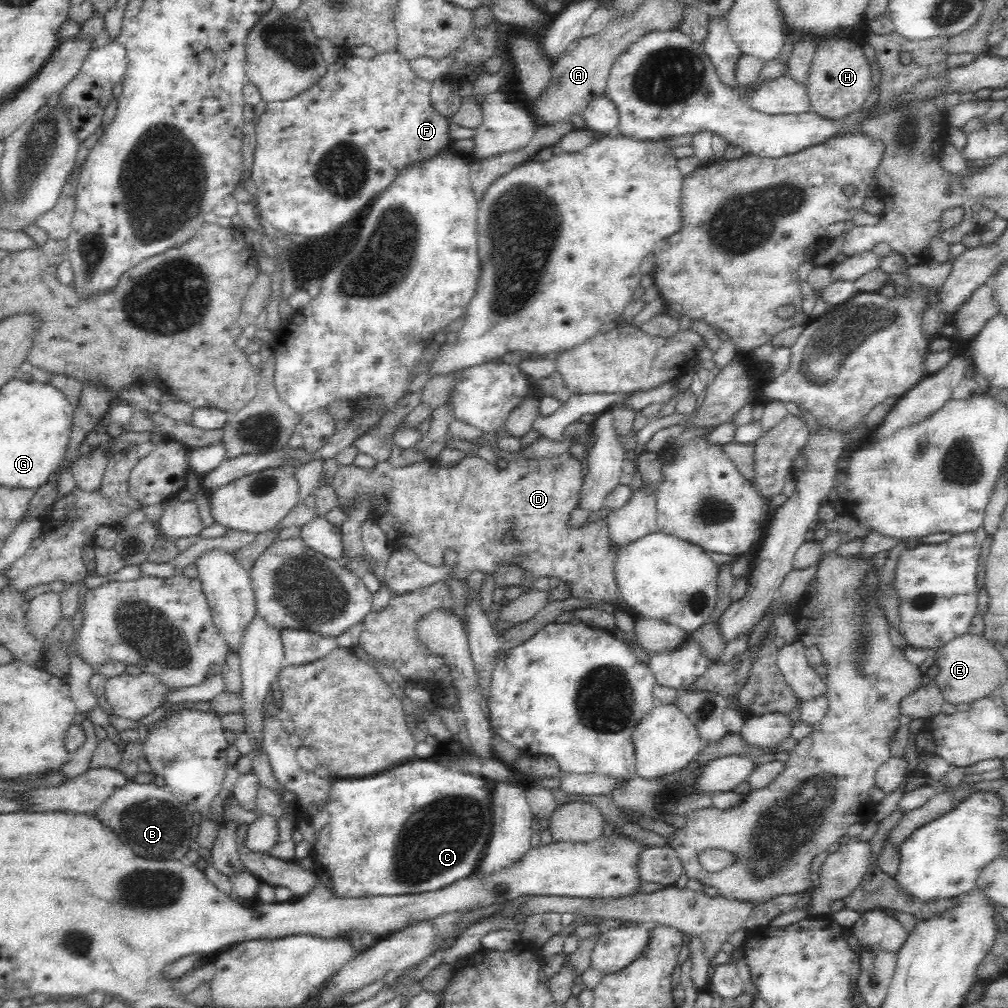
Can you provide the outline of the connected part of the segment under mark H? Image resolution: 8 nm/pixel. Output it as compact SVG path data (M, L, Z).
M834 35L817 41L807 76L807 95L814 112L830 121L839 121L858 111L873 88L870 67L862 44L852 40L850 35Z

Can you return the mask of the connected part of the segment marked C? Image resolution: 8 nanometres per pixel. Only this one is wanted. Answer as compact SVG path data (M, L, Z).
M413 758L412 760L395 765L375 775L368 777L339 778L329 790L330 802L319 808L308 820L315 832L315 842L311 855L318 868L326 869L332 875L334 890L341 897L364 897L366 896L398 896L405 894L435 891L454 884L456 880L462 880L477 872L478 864L482 860L486 844L490 840L490 832L493 826L493 815L491 806L491 794L484 777L471 774L463 774L452 768L442 766L440 762L430 762L426 759Z

